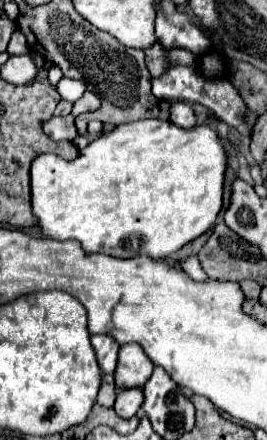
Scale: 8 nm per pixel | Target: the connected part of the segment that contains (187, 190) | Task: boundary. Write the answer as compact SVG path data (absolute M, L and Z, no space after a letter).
M160 119L124 123L94 139L74 161L64 161L58 155L38 155L32 161L32 213L38 219L42 237L76 239L86 253L106 253L122 259L138 255L164 259L214 225L222 209L224 169L226 155L216 131L210 127L184 133L184 129Z

